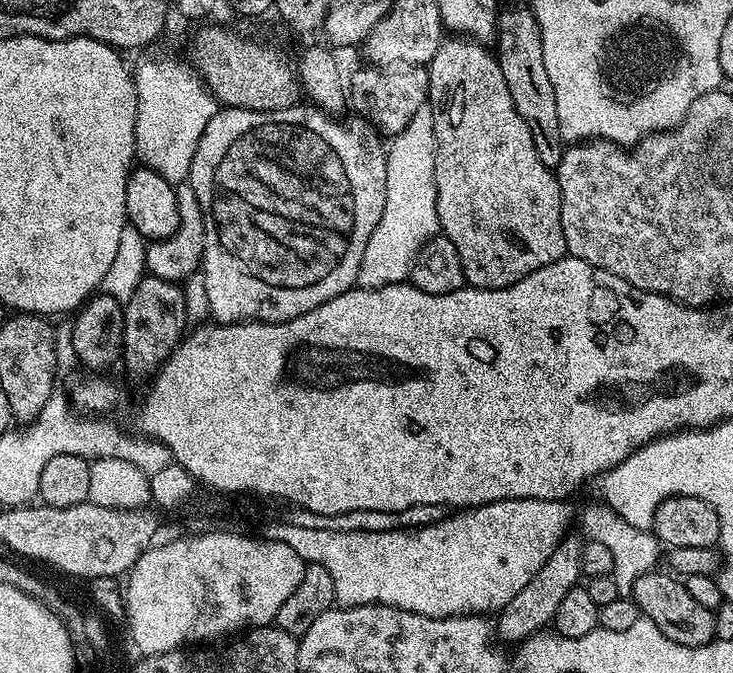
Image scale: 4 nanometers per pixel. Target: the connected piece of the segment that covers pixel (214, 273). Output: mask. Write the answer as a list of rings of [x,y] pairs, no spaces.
[[[315,106],[304,107],[273,112],[221,107],[214,118],[210,118],[198,142],[198,150],[194,150],[187,183],[192,185],[194,194],[198,194],[198,206],[202,206],[204,215],[206,246],[202,271],[206,278],[206,294],[210,297],[210,316],[215,323],[243,324],[246,320],[257,320],[263,324],[281,324],[306,314],[306,310],[314,310],[314,306],[322,306],[322,302],[330,302],[330,298],[356,284],[366,242],[370,242],[370,234],[374,234],[378,218],[382,218],[382,206],[386,206],[386,148],[377,129],[371,126],[351,128],[348,124],[339,124],[335,115]]]

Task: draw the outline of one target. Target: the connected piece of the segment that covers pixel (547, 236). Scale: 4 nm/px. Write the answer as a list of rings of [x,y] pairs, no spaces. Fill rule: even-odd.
[[[449,35],[428,65],[428,103],[434,114],[434,182],[440,232],[454,244],[464,279],[474,288],[505,288],[542,266],[566,255],[562,234],[560,187],[556,173],[538,158],[530,126],[514,110],[514,98],[502,78],[502,66],[485,45],[463,36]]]

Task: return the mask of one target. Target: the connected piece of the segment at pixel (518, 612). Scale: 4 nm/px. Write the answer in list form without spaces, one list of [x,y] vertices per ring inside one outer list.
[[[565,535],[554,550],[554,554],[546,558],[542,570],[534,574],[530,582],[526,582],[526,587],[520,593],[510,598],[505,608],[500,609],[494,620],[494,635],[497,641],[514,646],[530,636],[535,636],[537,632],[545,631],[552,624],[554,614],[558,614],[558,605],[561,604],[562,598],[566,598],[566,594],[570,594],[570,590],[577,587],[582,580],[584,540],[572,535]]]

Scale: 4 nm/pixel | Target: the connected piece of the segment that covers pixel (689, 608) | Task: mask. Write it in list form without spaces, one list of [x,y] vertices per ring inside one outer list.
[[[653,570],[642,574],[632,587],[630,598],[640,607],[640,615],[643,619],[654,622],[666,638],[678,642],[682,646],[697,648],[703,644],[712,643],[716,631],[714,630],[714,612],[713,609],[701,606],[693,596],[690,590],[686,590],[683,579],[675,575]]]

